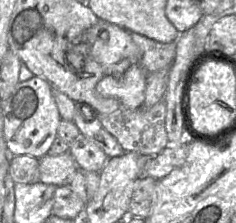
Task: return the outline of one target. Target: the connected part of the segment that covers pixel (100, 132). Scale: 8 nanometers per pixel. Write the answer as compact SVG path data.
M76 102L73 121L80 134L99 146L109 158L125 153L116 138L102 126L98 113L90 105Z

